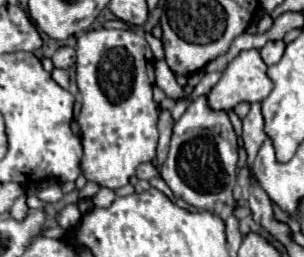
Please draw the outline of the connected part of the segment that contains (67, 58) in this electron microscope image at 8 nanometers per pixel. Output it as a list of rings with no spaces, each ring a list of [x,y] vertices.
[[[70,46],[58,48],[56,54],[52,56],[52,62],[54,62],[56,68],[64,68],[64,70],[72,68],[76,64],[76,52],[74,52],[74,48],[70,48]]]

